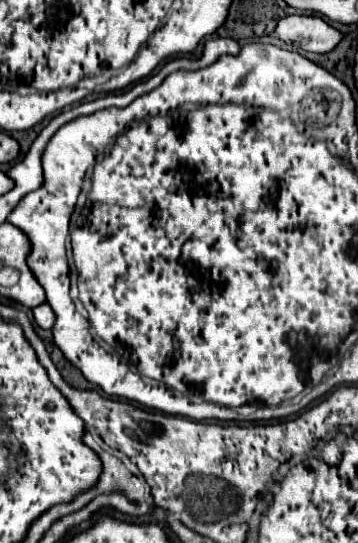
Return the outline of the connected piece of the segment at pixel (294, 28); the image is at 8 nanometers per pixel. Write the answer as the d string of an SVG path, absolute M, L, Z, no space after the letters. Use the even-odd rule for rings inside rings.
M286 16L278 22L276 36L282 42L298 44L302 50L316 54L334 50L342 40L342 34L318 16Z

